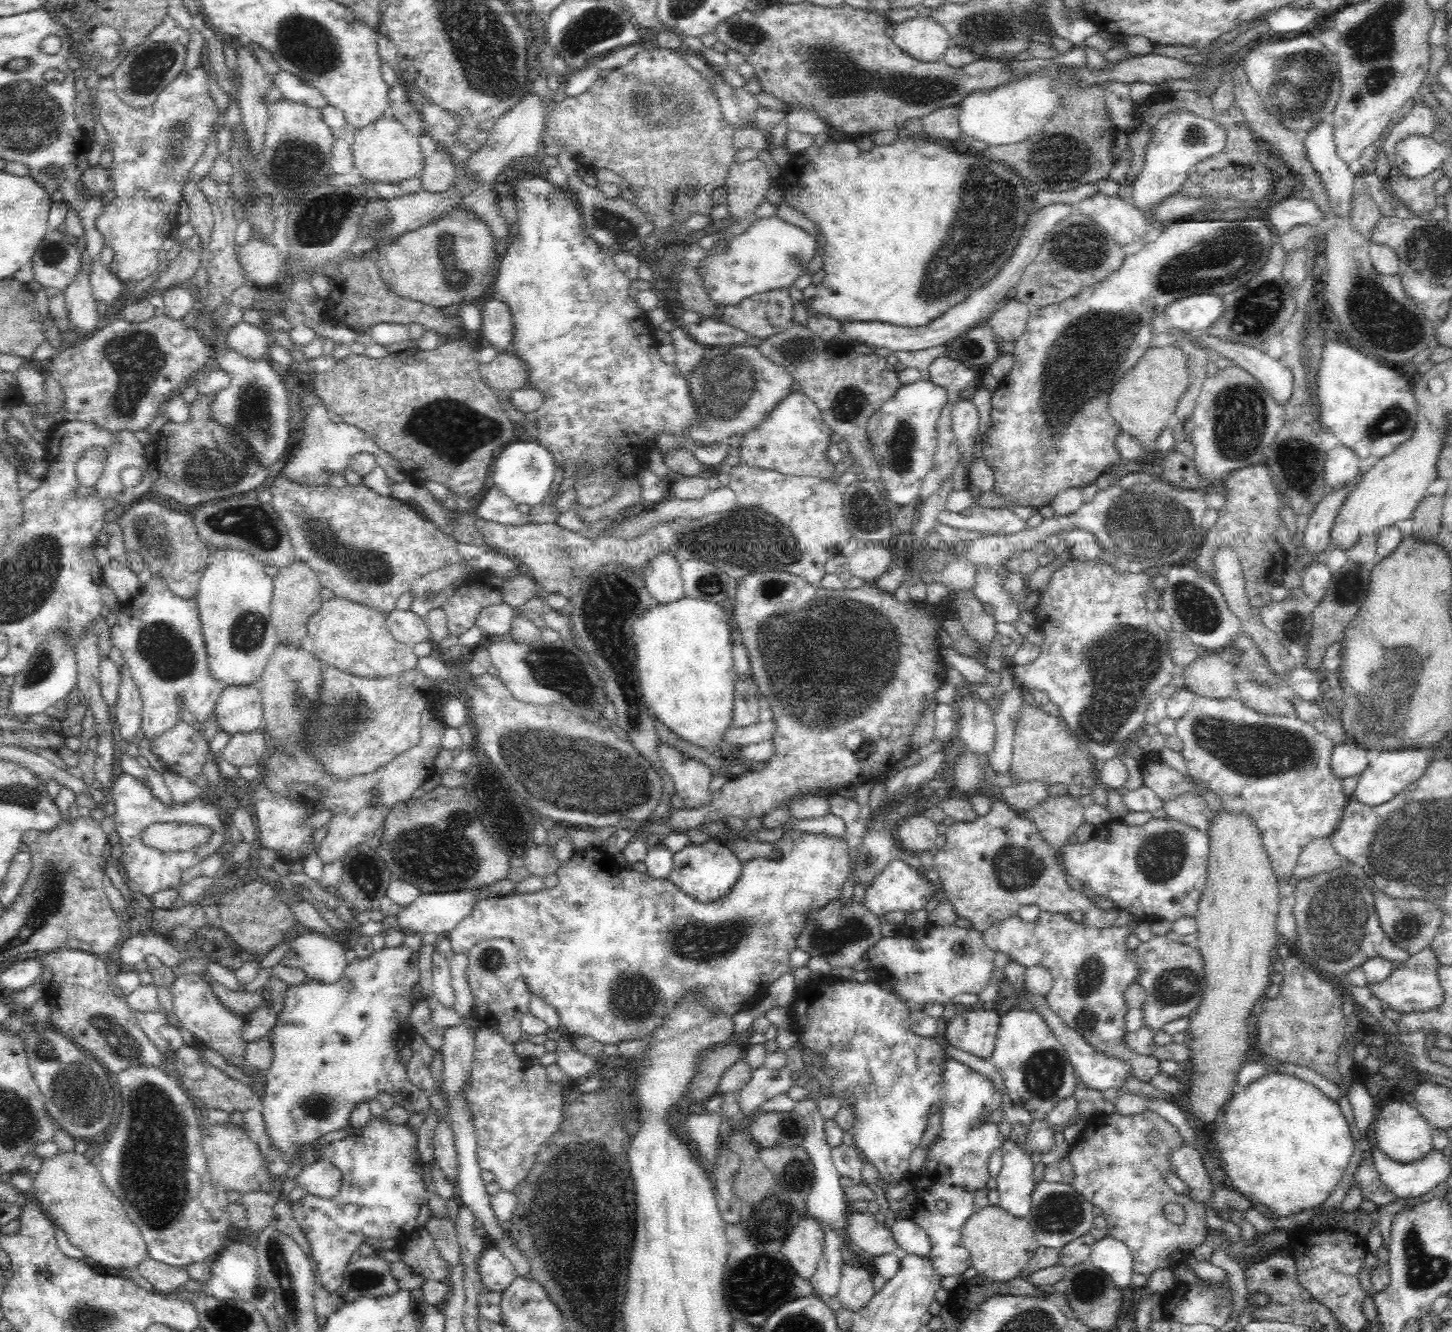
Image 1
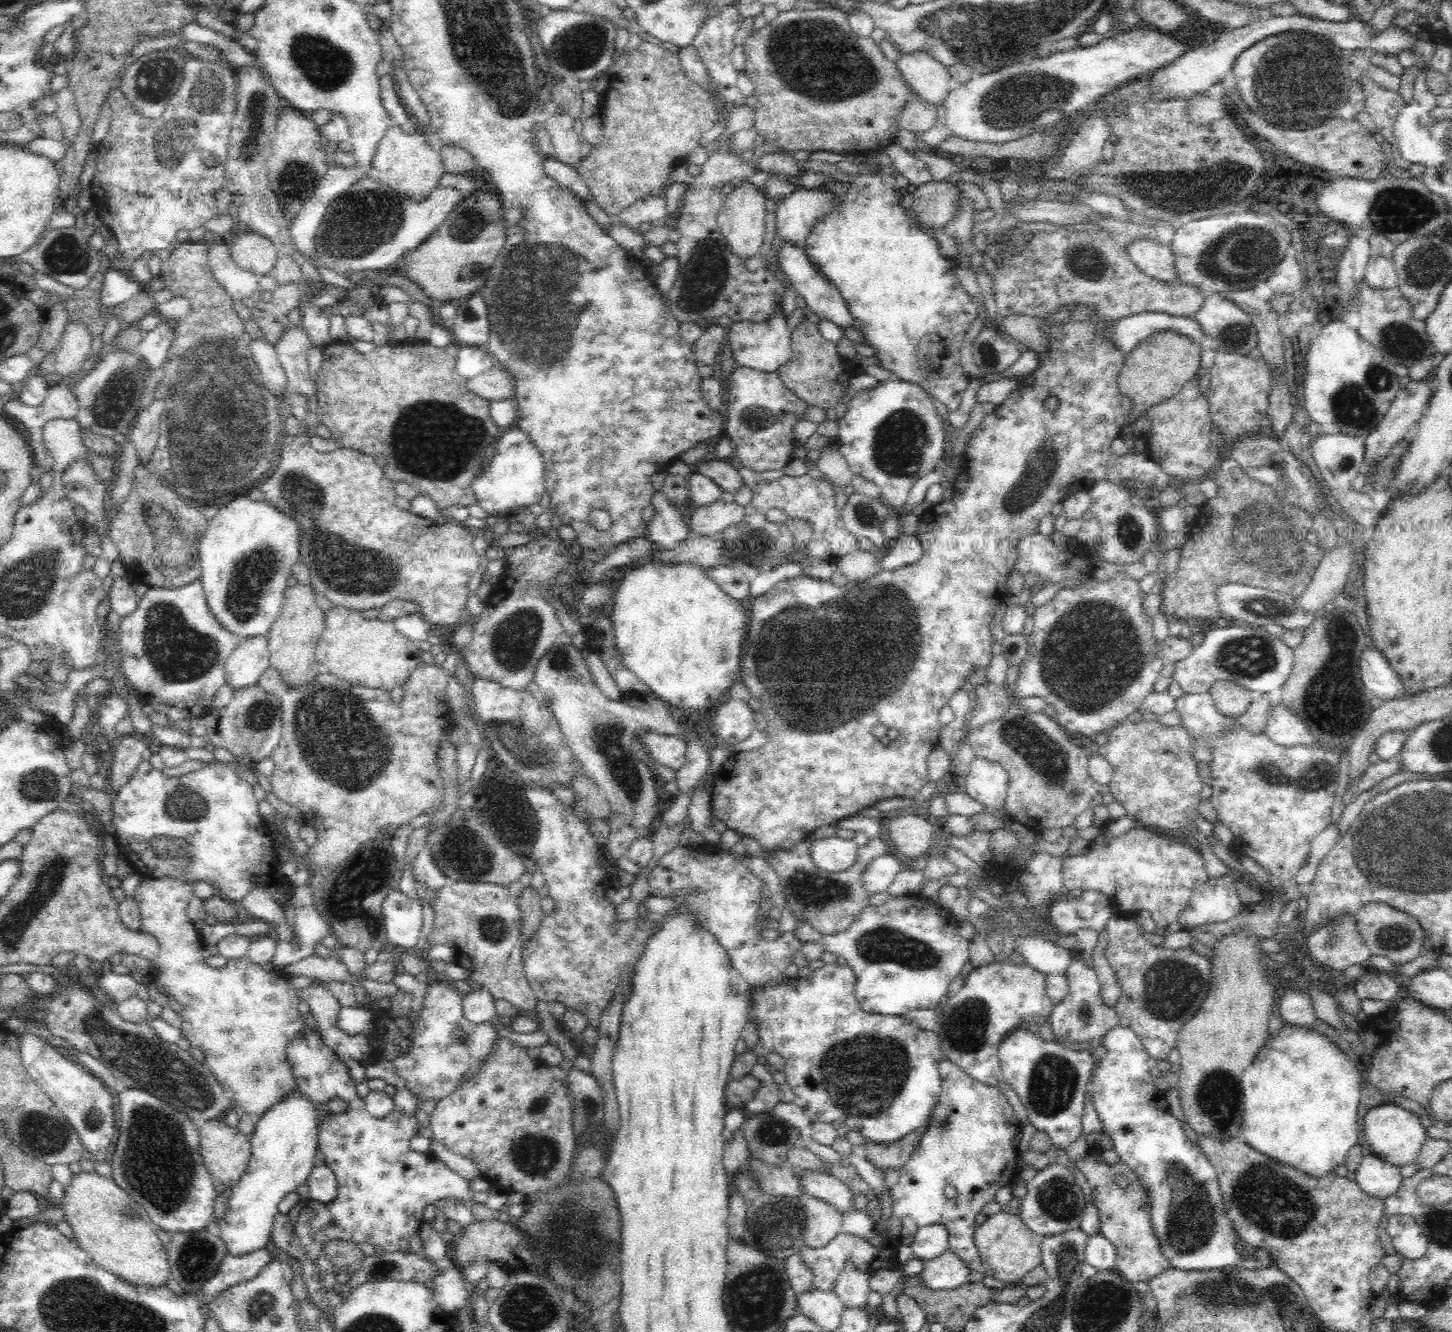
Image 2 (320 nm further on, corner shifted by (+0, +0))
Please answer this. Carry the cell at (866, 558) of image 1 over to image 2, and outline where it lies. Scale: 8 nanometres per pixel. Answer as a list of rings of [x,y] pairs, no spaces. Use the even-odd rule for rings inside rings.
[[[856,548],[833,563],[835,570],[840,571],[848,583],[864,583],[878,573],[878,559],[877,553]]]

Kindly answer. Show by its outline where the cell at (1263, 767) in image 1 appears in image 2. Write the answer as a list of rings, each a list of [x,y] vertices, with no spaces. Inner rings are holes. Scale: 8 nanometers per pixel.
[[[1183,693],[1178,699],[1175,700],[1175,710],[1180,712],[1181,716],[1181,725],[1185,726],[1185,729],[1193,734],[1194,738],[1197,738],[1199,742],[1205,740],[1207,744],[1204,744],[1204,747],[1208,745],[1210,749],[1212,749],[1212,756],[1214,760],[1212,760],[1212,764],[1209,765],[1210,771],[1212,771],[1212,794],[1211,797],[1208,798],[1209,802],[1216,809],[1218,813],[1217,817],[1222,824],[1225,824],[1230,828],[1234,835],[1234,850],[1240,850],[1243,856],[1250,856],[1250,858],[1254,858],[1266,872],[1270,872],[1270,884],[1272,888],[1280,888],[1285,883],[1293,880],[1293,877],[1296,876],[1296,872],[1300,868],[1300,864],[1302,864],[1302,860],[1304,860],[1304,856],[1309,853],[1311,840],[1320,834],[1329,824],[1330,824],[1330,808],[1332,808],[1332,802],[1334,802],[1334,792],[1336,792],[1336,779],[1338,778],[1341,759],[1342,759],[1342,751],[1330,750],[1326,749],[1322,745],[1304,746],[1304,745],[1296,745],[1294,748],[1284,748],[1274,742],[1272,742],[1268,736],[1264,733],[1260,733],[1257,735],[1250,735],[1250,731],[1246,731],[1246,729],[1242,727],[1236,727],[1233,733],[1226,734],[1226,731],[1222,733],[1222,730],[1228,730],[1228,728],[1232,728],[1234,726],[1234,722],[1236,722],[1235,718],[1224,717],[1224,715],[1218,713],[1216,707],[1214,706],[1213,699],[1208,693]]]

